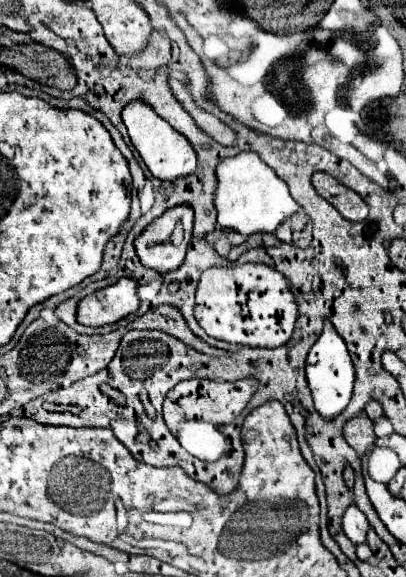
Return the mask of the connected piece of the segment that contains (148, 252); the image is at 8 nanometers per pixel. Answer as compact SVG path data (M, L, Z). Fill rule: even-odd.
M176 205L162 213L158 219L154 219L136 239L134 239L134 249L144 267L150 267L158 273L168 273L174 271L182 265L186 247L192 235L192 219L194 211L188 205ZM182 223L184 227L184 241L180 247L174 247L168 243L168 237L172 235L174 227Z

